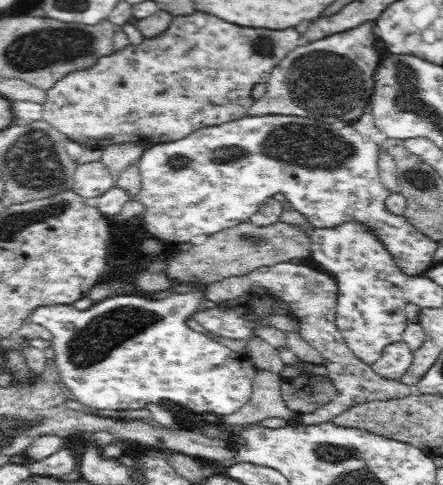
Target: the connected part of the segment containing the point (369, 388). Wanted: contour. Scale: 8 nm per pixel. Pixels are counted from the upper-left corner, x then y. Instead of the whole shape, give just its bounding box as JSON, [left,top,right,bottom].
[241,262,414,425]

